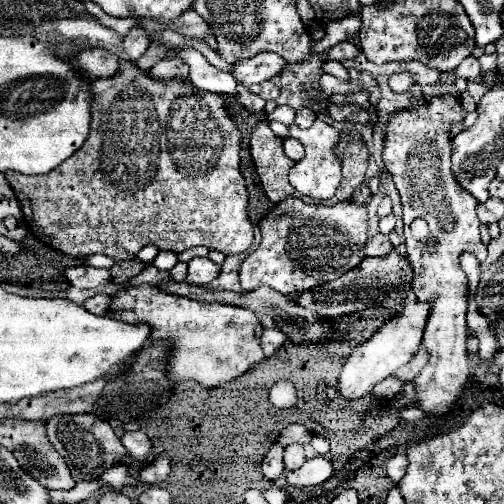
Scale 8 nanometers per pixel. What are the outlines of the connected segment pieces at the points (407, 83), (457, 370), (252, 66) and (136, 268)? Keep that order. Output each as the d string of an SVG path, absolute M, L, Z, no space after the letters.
M394 72L388 76L388 84L394 92L406 92L416 84L416 74L414 72Z
M440 96L432 102L426 102L416 108L402 108L390 116L390 122L384 132L384 166L392 174L394 184L400 192L404 206L404 244L408 250L410 264L414 268L412 290L418 296L418 302L430 304L428 322L424 326L422 346L428 350L428 364L414 378L418 386L418 396L424 412L428 414L446 414L454 402L460 398L462 388L470 378L470 366L466 360L466 306L468 306L468 276L460 266L460 256L470 252L480 264L486 260L486 246L480 240L480 222L476 218L476 198L460 188L450 170L450 124L464 120L466 112L462 110L458 98Z
M260 52L254 58L232 64L232 76L238 84L250 86L278 76L284 66L286 66L286 60L282 60L282 56L274 52Z
M134 258L134 260L115 263L114 266L110 268L110 274L112 274L115 283L122 284L132 278L132 276L136 276L142 268L144 268L144 264Z

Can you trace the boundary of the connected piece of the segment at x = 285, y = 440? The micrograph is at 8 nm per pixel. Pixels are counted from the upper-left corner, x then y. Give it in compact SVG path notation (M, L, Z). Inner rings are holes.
M290 424L290 426L284 428L284 430L280 432L280 436L278 436L278 442L280 442L282 446L288 446L288 444L292 444L292 442L310 444L310 440L312 440L312 432L310 432L306 426L302 426L302 424Z

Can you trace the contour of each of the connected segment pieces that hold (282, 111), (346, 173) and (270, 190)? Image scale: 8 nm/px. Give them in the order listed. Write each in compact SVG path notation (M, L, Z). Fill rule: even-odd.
M276 106L270 114L266 114L268 116L268 120L278 120L278 122L282 122L282 124L292 124L294 122L294 116L296 116L296 112L290 108L290 106Z
M342 130L340 142L336 144L336 154L342 160L342 182L336 190L336 196L324 204L332 206L344 200L350 200L354 188L364 180L368 168L368 150L358 130Z
M260 122L254 128L250 136L250 152L252 152L256 172L260 176L262 188L274 204L278 204L280 200L286 200L288 196L300 198L309 204L322 204L322 202L314 202L312 198L302 196L296 190L292 190L288 182L288 170L292 168L292 160L286 158L280 138L274 136L274 132L270 130L266 122Z

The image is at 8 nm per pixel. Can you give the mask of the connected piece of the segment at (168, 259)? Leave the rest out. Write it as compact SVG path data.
M160 250L158 254L156 254L156 258L154 258L154 266L156 268L160 268L160 270L170 270L174 264L178 262L178 258L176 258L176 254L174 252L168 252L168 250Z

